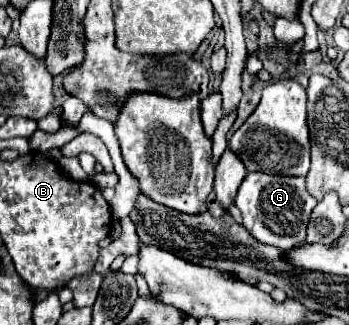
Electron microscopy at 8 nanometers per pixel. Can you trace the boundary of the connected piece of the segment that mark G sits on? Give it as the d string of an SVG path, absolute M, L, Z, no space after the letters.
M252 171L252 173L246 173L234 203L242 211L244 227L258 241L288 251L294 245L304 243L306 225L318 201L308 193L304 177L280 177L280 175Z

